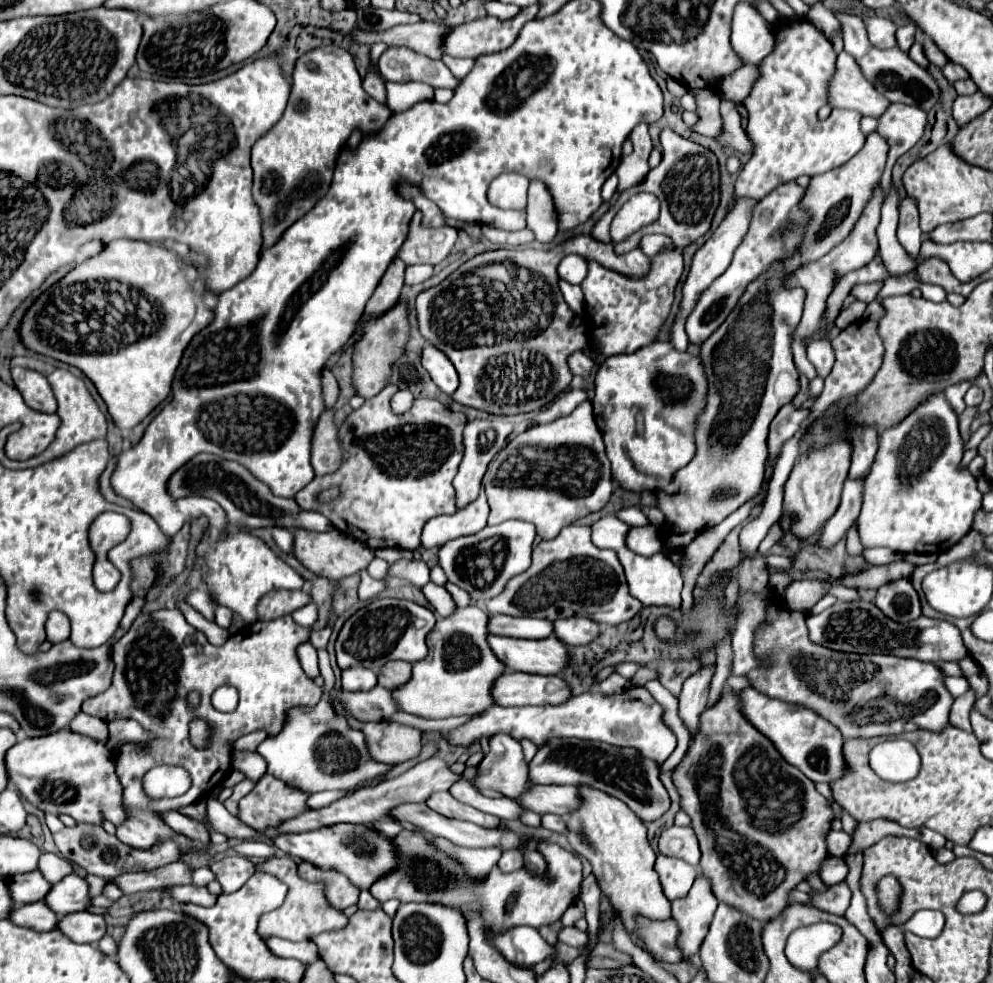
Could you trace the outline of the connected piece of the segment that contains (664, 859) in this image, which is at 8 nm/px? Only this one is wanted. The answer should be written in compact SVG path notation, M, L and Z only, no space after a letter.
M657 855L655 871L659 873L663 891L665 891L667 899L671 899L671 901L685 897L699 873L697 867L685 863L683 859L675 859L675 857L667 857L667 855Z

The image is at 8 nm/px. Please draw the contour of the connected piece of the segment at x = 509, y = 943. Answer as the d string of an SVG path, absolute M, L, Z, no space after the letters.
M515 927L511 931L499 933L493 937L493 945L505 955L509 963L519 967L537 965L555 951L553 945L549 945L533 927Z

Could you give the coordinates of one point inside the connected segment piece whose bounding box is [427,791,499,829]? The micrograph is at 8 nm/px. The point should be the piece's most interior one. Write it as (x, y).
(444, 803)

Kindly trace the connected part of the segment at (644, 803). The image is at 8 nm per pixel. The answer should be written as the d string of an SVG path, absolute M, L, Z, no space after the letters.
M551 739L545 747L537 751L535 759L529 763L531 783L595 787L595 771L597 789L607 791L615 799L623 799L625 803L629 803L629 809L641 821L655 821L669 809L669 795L659 781L659 765L651 759L645 759L639 751L633 751L631 747L613 747L607 743L581 739Z

